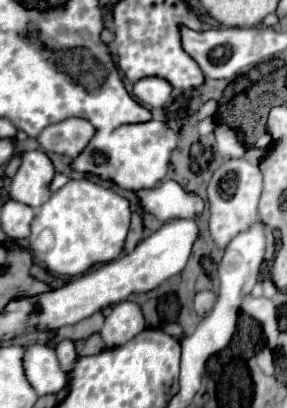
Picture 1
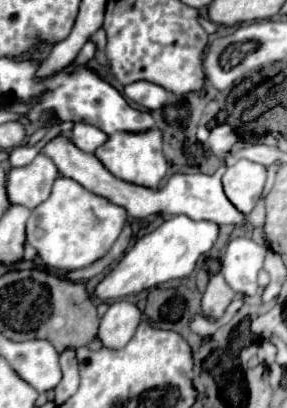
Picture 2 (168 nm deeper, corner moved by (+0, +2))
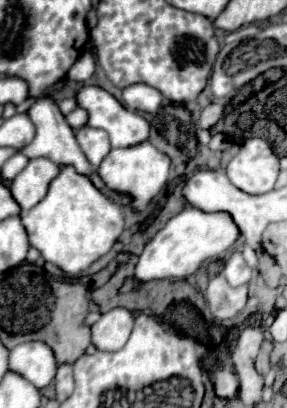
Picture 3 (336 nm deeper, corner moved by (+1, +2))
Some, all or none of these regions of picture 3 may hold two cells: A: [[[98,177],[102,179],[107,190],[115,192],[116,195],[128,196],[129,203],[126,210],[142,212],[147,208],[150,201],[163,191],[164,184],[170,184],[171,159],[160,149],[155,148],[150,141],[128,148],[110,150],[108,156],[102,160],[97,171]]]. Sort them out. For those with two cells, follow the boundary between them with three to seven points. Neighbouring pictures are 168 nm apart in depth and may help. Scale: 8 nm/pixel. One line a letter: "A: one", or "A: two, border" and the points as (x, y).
A: one

